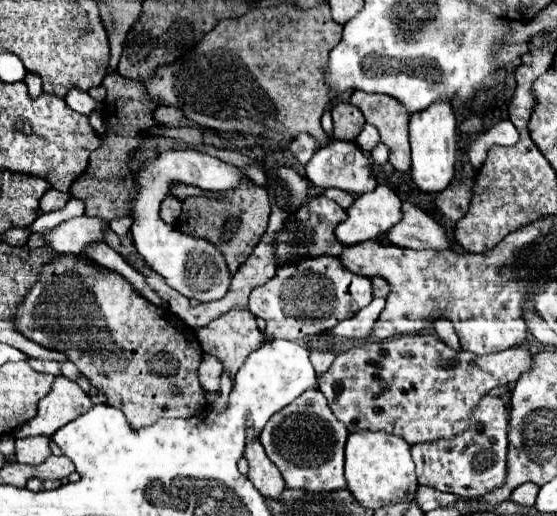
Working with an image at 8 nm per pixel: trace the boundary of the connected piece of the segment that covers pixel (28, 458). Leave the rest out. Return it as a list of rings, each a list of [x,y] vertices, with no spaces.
[[[30,436],[16,440],[16,458],[22,464],[38,466],[50,456],[50,438],[48,436]]]

